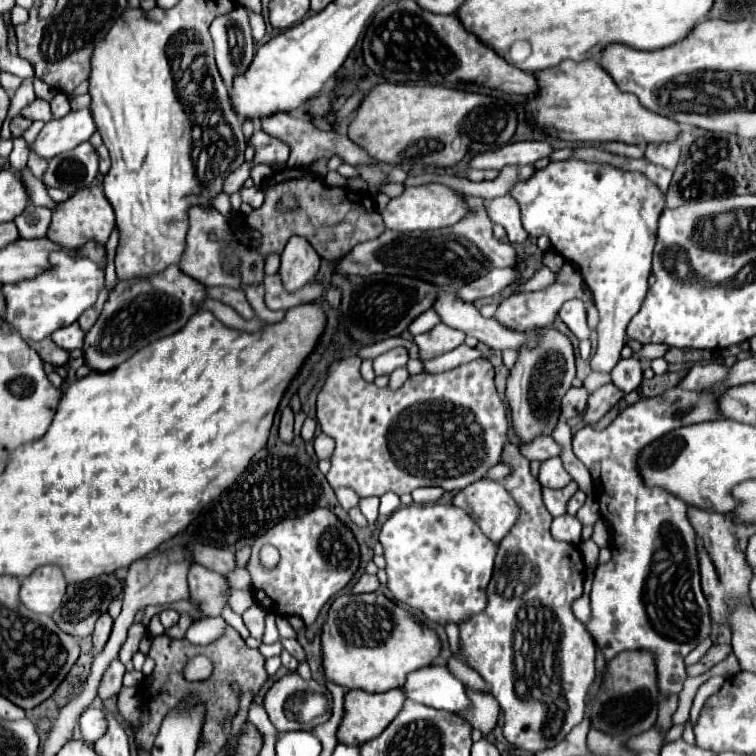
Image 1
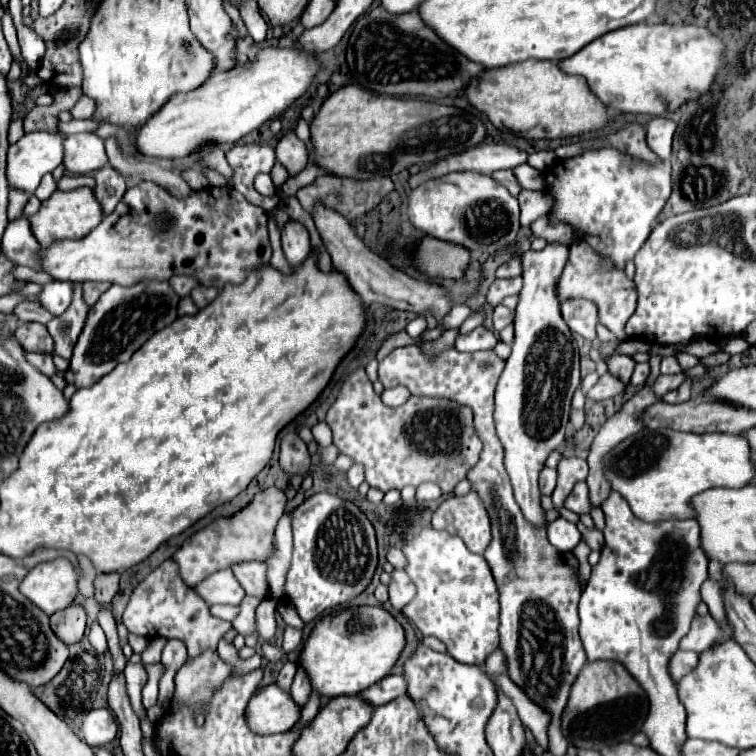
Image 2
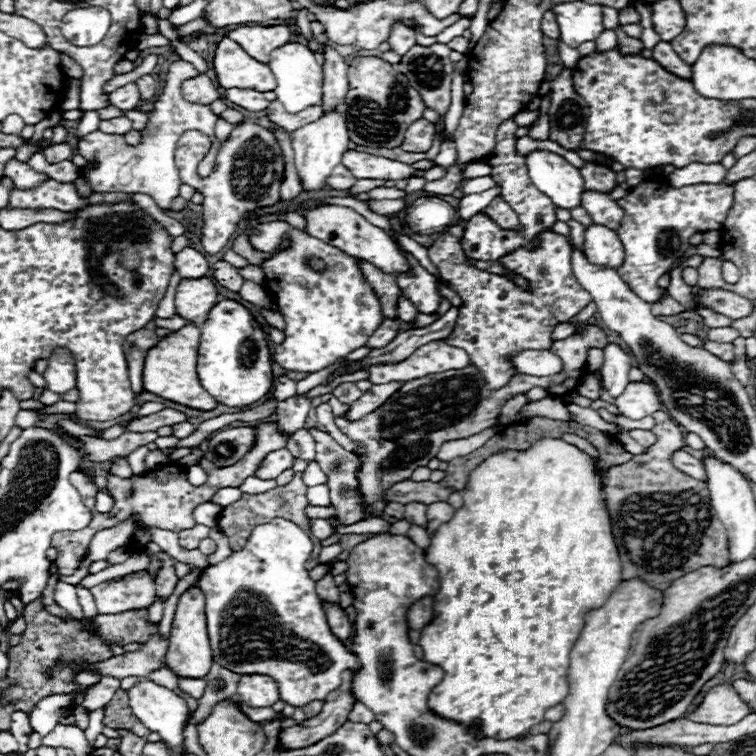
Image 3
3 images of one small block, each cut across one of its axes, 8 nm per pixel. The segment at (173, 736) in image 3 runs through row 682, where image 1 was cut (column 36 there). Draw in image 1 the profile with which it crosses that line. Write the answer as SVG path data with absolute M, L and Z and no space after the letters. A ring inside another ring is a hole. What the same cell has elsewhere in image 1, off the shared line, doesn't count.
M88 108L70 112L60 120L50 120L44 124L36 142L32 144L32 152L44 160L50 160L56 154L68 152L86 142L94 132L96 126Z

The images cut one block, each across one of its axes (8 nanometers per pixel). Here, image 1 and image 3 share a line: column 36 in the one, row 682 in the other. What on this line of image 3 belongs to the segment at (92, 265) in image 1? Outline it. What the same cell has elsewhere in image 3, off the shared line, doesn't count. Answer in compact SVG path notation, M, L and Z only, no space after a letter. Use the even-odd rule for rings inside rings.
M274 518L264 526L256 526L242 550L204 568L198 576L198 586L206 596L204 612L212 660L236 674L262 674L274 678L280 700L294 708L302 708L312 700L324 700L328 692L340 686L344 670L360 668L358 658L342 642L336 642L336 636L330 632L322 602L314 592L314 580L304 568L312 548L310 534L298 524Z

